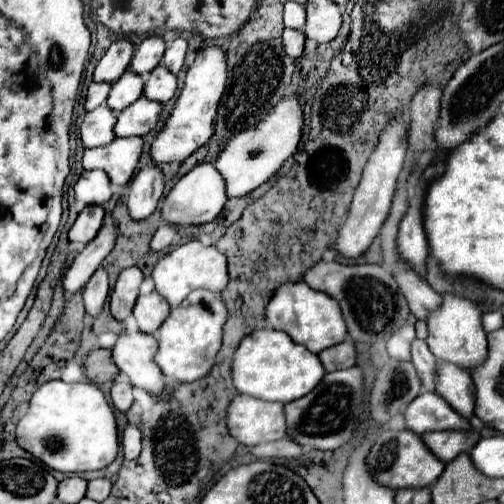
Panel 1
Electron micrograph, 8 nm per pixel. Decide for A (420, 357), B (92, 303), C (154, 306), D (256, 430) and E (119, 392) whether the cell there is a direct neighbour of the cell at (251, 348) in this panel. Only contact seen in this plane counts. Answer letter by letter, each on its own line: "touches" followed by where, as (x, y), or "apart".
A: apart
B: apart
C: apart
D: touches (261, 399)
E: apart

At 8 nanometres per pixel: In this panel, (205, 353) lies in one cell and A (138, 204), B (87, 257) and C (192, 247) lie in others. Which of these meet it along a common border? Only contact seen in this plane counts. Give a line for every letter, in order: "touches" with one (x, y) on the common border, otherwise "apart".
A: apart
B: apart
C: touches (192, 291)

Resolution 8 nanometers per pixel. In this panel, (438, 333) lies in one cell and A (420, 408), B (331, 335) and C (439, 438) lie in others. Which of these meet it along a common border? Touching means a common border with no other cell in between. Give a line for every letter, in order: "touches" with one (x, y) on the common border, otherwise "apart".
A: apart
B: apart
C: apart

